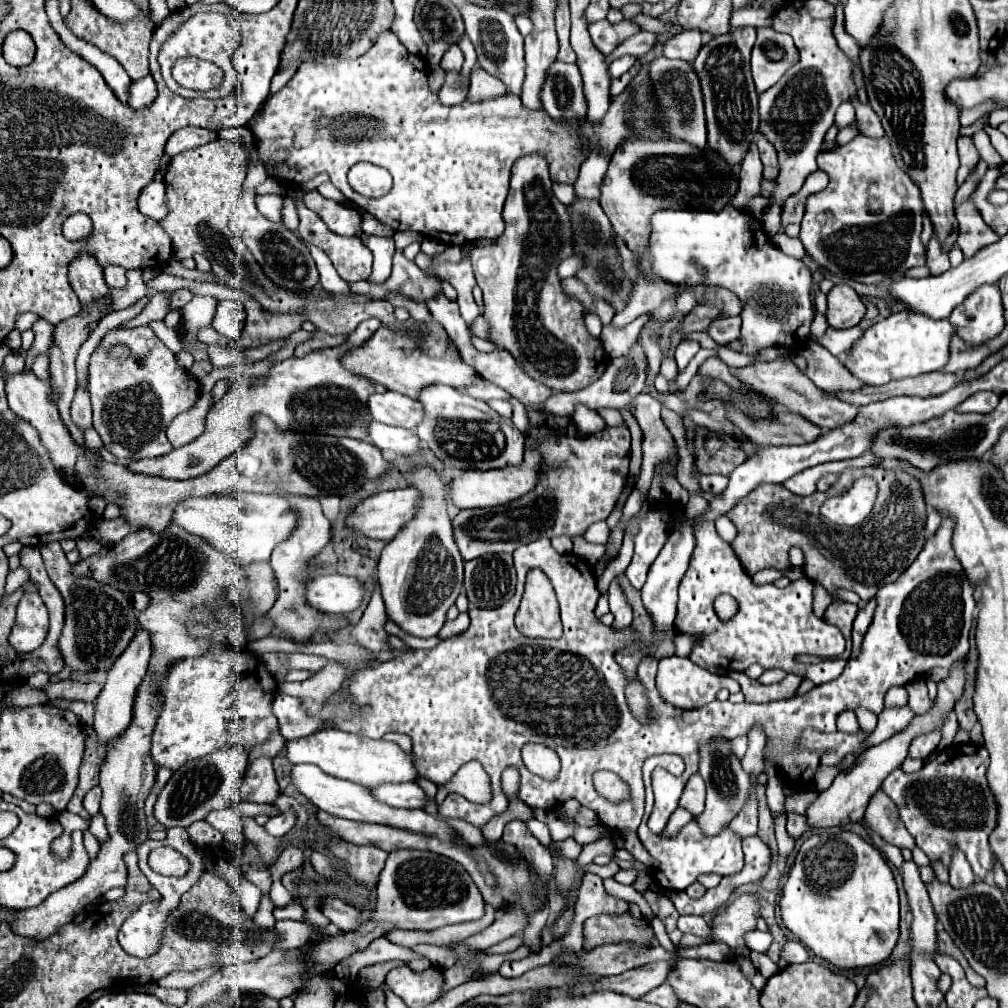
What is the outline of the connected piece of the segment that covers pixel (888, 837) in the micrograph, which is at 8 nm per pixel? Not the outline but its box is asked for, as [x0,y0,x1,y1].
[864,790,916,850]

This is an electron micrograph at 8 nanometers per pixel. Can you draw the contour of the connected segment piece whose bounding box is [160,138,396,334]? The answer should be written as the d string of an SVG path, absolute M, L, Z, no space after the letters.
M222 138L180 152L170 160L168 172L164 176L170 212L160 222L160 226L172 236L174 252L178 252L184 258L204 254L212 264L210 272L216 276L220 284L246 290L268 310L276 310L282 314L296 314L298 310L302 310L302 314L306 314L316 328L328 334L350 334L362 320L368 318L378 318L382 324L390 326L396 318L394 308L388 302L372 300L366 304L338 306L332 300L322 298L320 286L316 286L316 290L310 290L306 294L290 294L286 290L278 290L278 286L274 286L274 282L270 282L270 278L262 274L262 268L258 266L258 262L254 262L254 256L246 250L242 242L228 242L232 232L226 226L226 208L230 208L230 204L236 202L236 198L242 192L246 166L248 156L242 144L228 142Z

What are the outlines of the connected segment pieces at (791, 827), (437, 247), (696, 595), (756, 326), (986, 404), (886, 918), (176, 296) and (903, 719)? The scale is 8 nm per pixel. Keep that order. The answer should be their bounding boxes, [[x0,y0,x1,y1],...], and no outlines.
[[786,812,811,840],[422,238,444,258],[676,520,844,670],[650,204,816,356],[956,392,1000,412],[780,832,900,970],[170,288,194,308],[866,706,914,748]]

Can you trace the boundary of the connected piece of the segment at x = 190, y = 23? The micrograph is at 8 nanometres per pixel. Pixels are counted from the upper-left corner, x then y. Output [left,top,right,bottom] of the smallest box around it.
[158,12,240,98]

